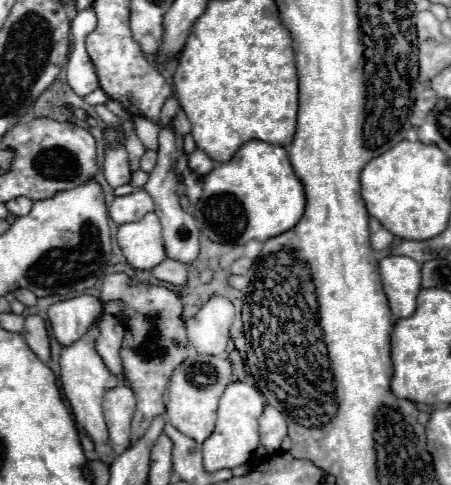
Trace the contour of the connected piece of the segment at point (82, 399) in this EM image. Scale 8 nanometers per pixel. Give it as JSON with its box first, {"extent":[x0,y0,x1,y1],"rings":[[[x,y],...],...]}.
{"extent":[61,326,117,462],"rings":[[[91,326],[77,342],[63,346],[61,348],[61,386],[65,392],[65,398],[71,404],[75,422],[87,430],[87,434],[91,436],[91,440],[95,442],[95,450],[99,454],[101,460],[111,462],[113,460],[113,452],[107,444],[107,428],[105,428],[105,420],[103,420],[103,410],[101,410],[101,400],[103,394],[117,386],[117,378],[111,376],[111,372],[107,370],[107,366],[103,364],[103,358],[97,354],[95,350],[95,342],[99,338],[99,328]]]}

